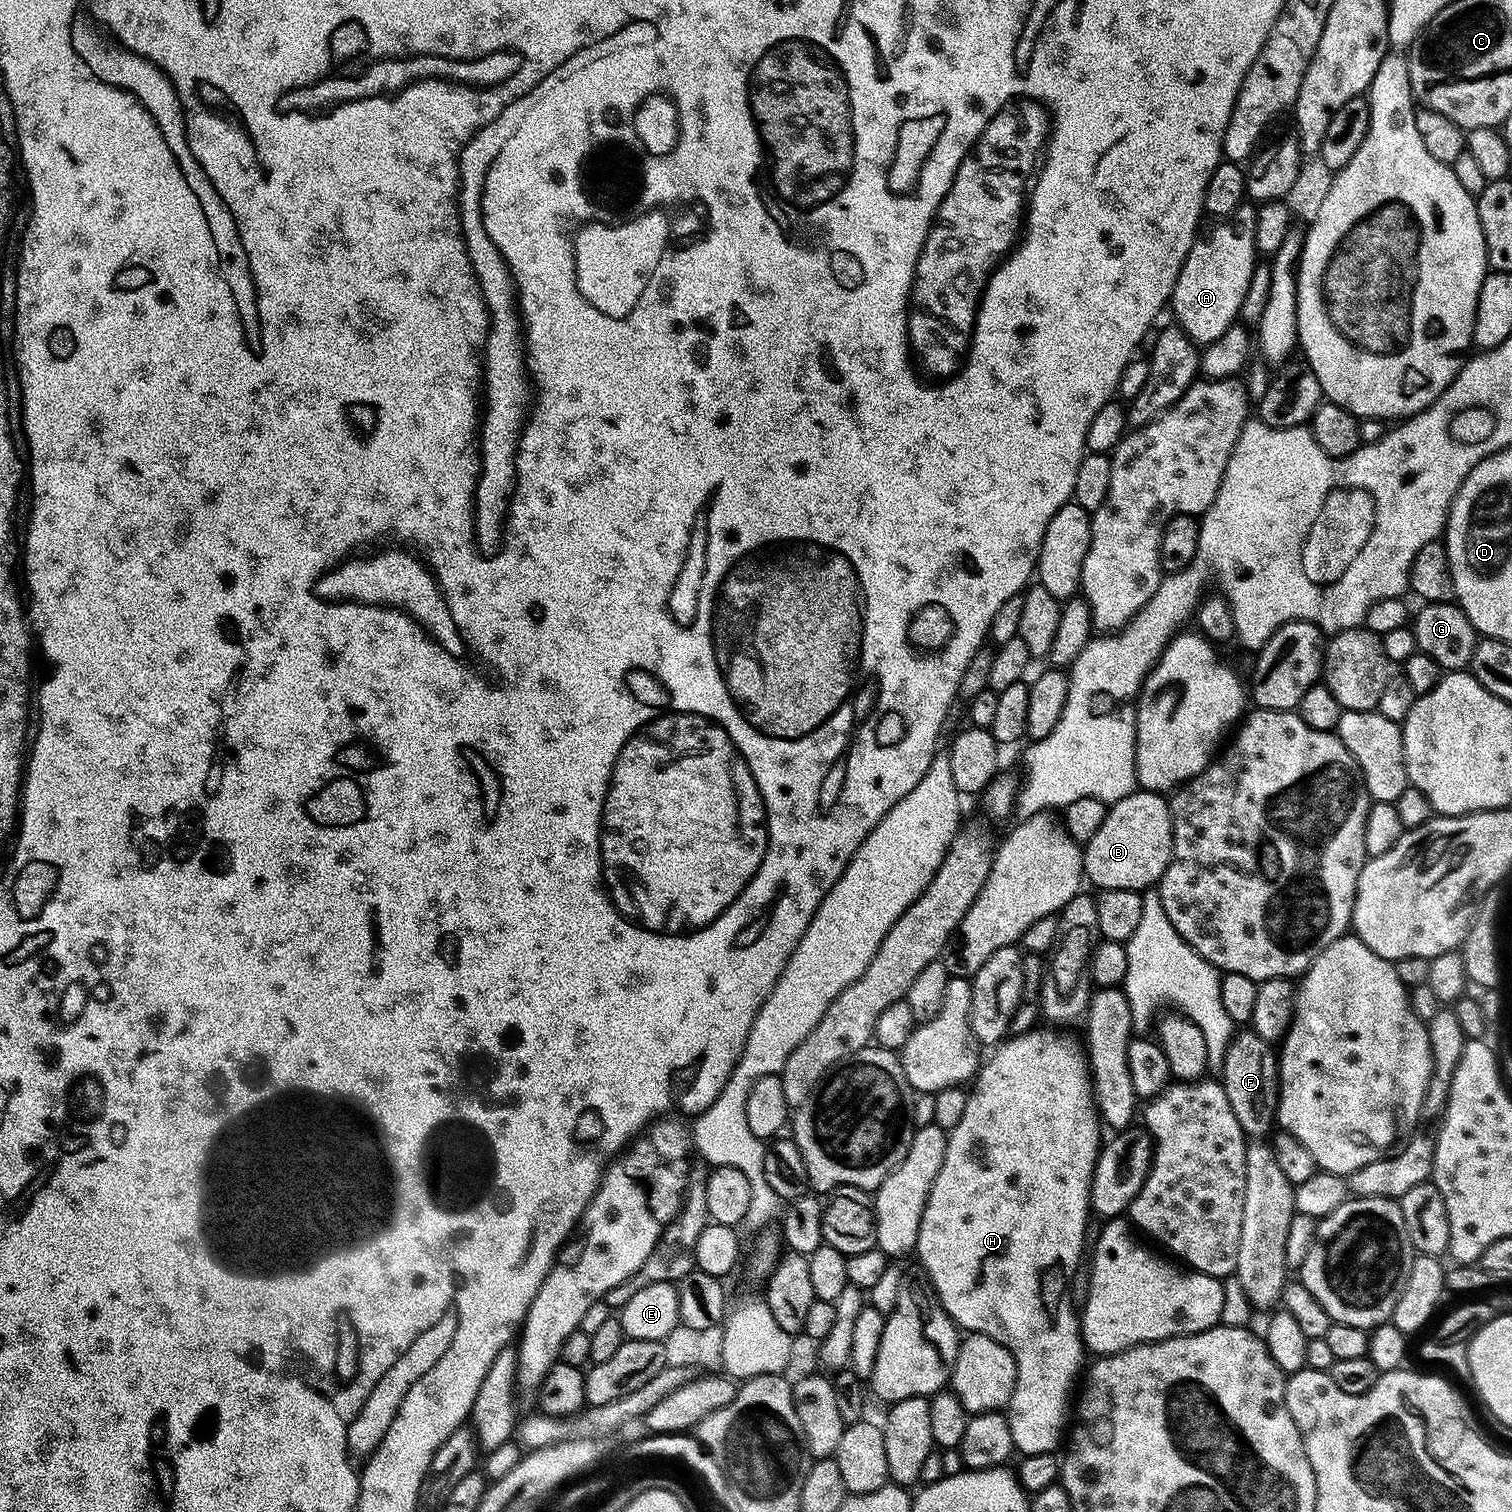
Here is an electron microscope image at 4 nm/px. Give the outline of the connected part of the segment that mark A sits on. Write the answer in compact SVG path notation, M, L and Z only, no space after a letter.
M1245 202L1232 213L1221 219L1208 233L1197 235L1192 241L1192 248L1188 251L1186 262L1178 274L1178 282L1172 291L1170 312L1176 315L1175 323L1197 346L1214 342L1221 334L1226 334L1232 324L1237 323L1242 298L1246 298L1246 290L1250 290L1250 278L1258 263L1258 253L1254 242L1254 226L1256 225L1256 208Z

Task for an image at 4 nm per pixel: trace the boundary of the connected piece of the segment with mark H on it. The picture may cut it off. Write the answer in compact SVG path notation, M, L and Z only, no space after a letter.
M1033 1030L1030 1032L1024 1032L1021 1036L1012 1036L1005 1039L1003 1043L995 1049L996 1052L992 1057L983 1061L982 1067L977 1071L974 1077L974 1083L971 1085L968 1092L968 1101L966 1102L966 1111L962 1114L962 1122L958 1122L958 1126L954 1126L948 1132L948 1145L946 1146L946 1158L944 1159L944 1165L942 1170L938 1170L938 1178L934 1178L934 1186L930 1190L930 1198L926 1202L926 1210L922 1214L922 1222L920 1223L920 1229L918 1230L918 1242L914 1249L914 1256L917 1256L919 1267L923 1268L930 1283L932 1289L936 1292L936 1296L940 1299L940 1305L948 1312L948 1317L958 1325L965 1333L971 1334L974 1332L981 1332L986 1334L990 1338L994 1338L1000 1344L1004 1344L1012 1352L1012 1357L1016 1359L1016 1389L1014 1394L1010 1398L1006 1409L1006 1415L1008 1417L1008 1425L1010 1426L1010 1434L1014 1438L1016 1443L1015 1451L1023 1454L1024 1456L1033 1456L1034 1454L1042 1454L1043 1452L1055 1453L1056 1447L1061 1447L1062 1441L1066 1436L1066 1425L1070 1420L1070 1400L1068 1404L1068 1395L1072 1392L1072 1383L1077 1380L1081 1375L1082 1369L1085 1367L1084 1356L1086 1357L1086 1349L1084 1347L1084 1337L1080 1335L1080 1321L1077 1313L1074 1311L1074 1305L1070 1299L1070 1285L1072 1283L1072 1275L1081 1267L1080 1255L1085 1255L1086 1244L1084 1248L1084 1231L1088 1228L1088 1216L1090 1217L1091 1202L1090 1190L1091 1190L1091 1176L1094 1174L1095 1162L1099 1158L1100 1150L1102 1147L1102 1137L1100 1138L1100 1130L1102 1131L1102 1123L1099 1113L1096 1110L1095 1098L1092 1096L1092 1076L1089 1072L1088 1057L1085 1049L1076 1040L1071 1040L1068 1036L1063 1036L1063 1031L1052 1030L1056 1032L1040 1032L1041 1030Z

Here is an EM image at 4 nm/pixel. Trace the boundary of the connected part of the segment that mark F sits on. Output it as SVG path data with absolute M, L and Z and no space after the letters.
M1237 1031L1228 1043L1224 1064L1218 1070L1218 1076L1226 1090L1226 1098L1230 1098L1234 1118L1238 1118L1238 1126L1242 1126L1245 1137L1267 1137L1277 1123L1276 1108L1280 1105L1280 1066L1277 1049L1258 1038L1256 1032Z

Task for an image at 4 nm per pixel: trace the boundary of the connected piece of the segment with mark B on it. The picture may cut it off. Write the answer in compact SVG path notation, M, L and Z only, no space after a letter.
M1143 790L1134 791L1126 798L1117 800L1115 804L1109 807L1106 818L1102 822L1102 827L1094 833L1094 838L1090 838L1088 844L1083 845L1082 851L1084 854L1084 875L1087 883L1097 884L1097 889L1103 890L1109 888L1110 890L1130 890L1131 892L1143 893L1145 890L1159 885L1160 879L1164 877L1166 866L1172 860L1172 809L1169 801L1159 792L1146 792Z

